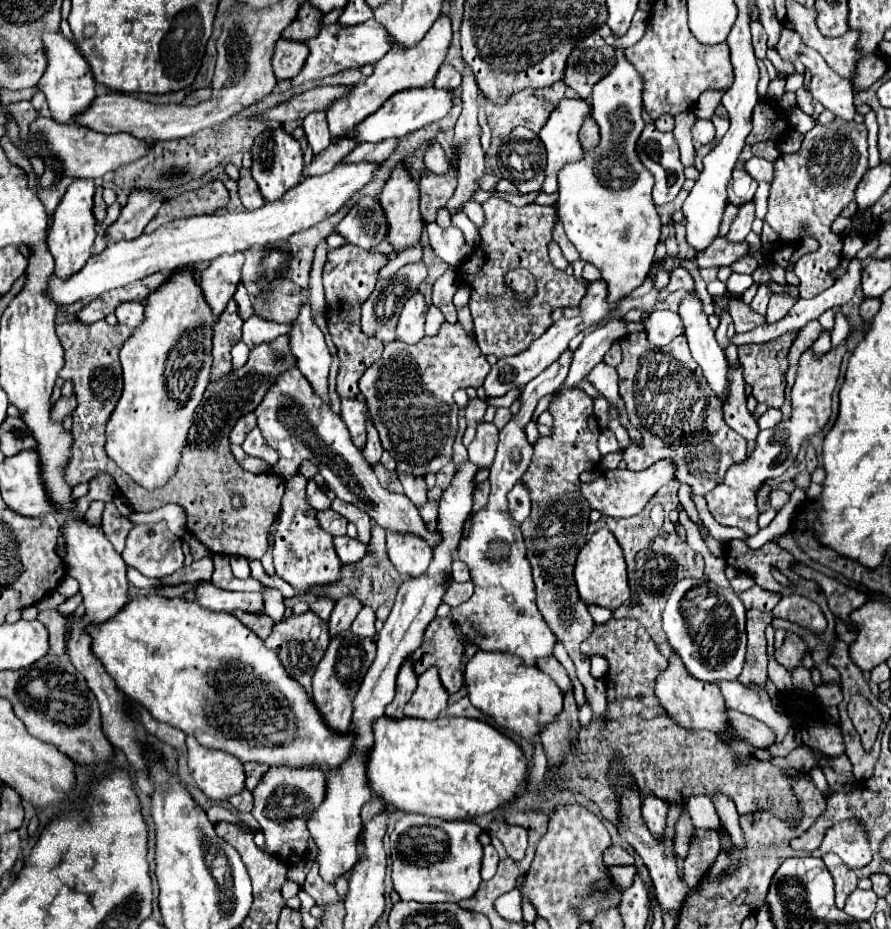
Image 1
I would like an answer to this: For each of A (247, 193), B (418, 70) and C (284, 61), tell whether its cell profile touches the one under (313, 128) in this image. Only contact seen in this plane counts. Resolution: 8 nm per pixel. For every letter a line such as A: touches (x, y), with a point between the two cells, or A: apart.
A: apart
B: touches (327, 126)
C: apart

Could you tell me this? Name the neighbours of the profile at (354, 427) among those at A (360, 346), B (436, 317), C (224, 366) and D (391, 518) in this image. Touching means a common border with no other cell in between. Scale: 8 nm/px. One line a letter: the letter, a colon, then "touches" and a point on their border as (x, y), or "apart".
A: touches (348, 398)
B: apart
C: apart
D: touches (349, 433)

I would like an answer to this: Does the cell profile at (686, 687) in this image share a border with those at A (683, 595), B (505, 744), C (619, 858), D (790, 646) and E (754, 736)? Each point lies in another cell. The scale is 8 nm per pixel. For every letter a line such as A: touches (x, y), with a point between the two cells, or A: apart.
A: touches (690, 672)
B: apart
C: apart
D: apart
E: touches (729, 727)

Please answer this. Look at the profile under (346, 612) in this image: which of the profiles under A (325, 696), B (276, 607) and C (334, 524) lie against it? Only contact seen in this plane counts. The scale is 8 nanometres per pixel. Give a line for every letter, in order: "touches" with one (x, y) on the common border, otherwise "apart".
A: touches (340, 631)
B: apart
C: apart

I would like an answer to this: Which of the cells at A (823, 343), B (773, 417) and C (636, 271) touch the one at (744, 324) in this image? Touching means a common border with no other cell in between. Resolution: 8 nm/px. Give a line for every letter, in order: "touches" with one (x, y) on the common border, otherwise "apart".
A: apart
B: apart
C: apart

